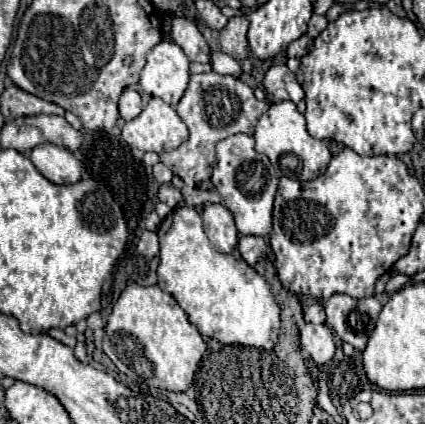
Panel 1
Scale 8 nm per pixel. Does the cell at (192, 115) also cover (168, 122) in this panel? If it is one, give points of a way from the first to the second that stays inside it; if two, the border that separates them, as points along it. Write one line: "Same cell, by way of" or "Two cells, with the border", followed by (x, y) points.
Two cells, with the border (159, 154), (173, 151), (173, 149), (177, 149), (177, 147), (180, 147), (189, 140), (189, 128), (177, 115), (176, 108)

